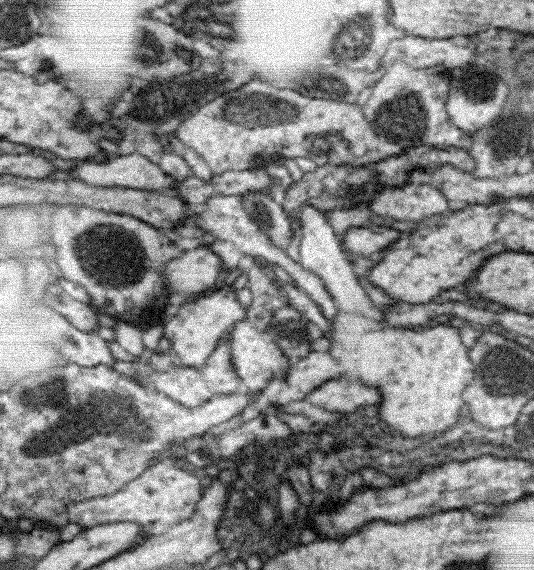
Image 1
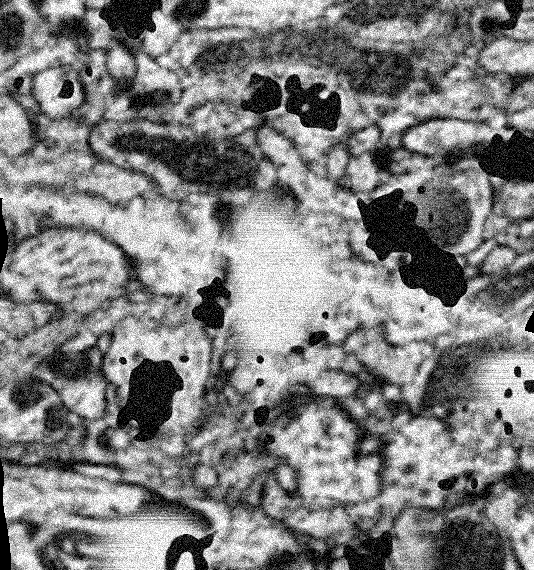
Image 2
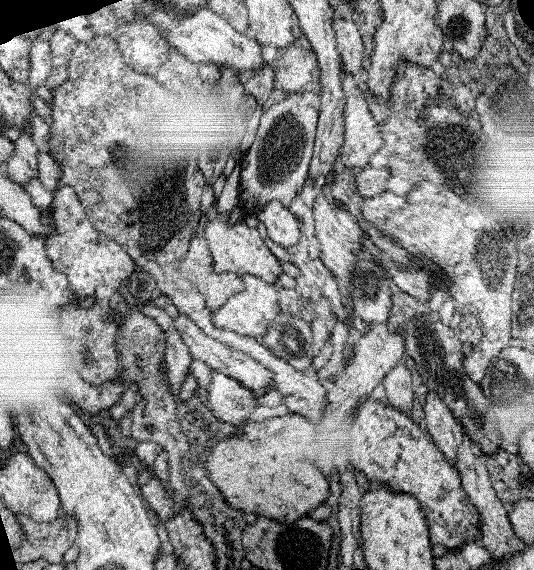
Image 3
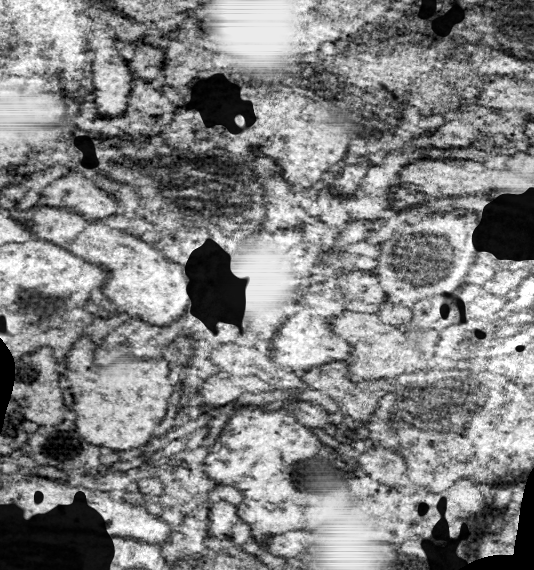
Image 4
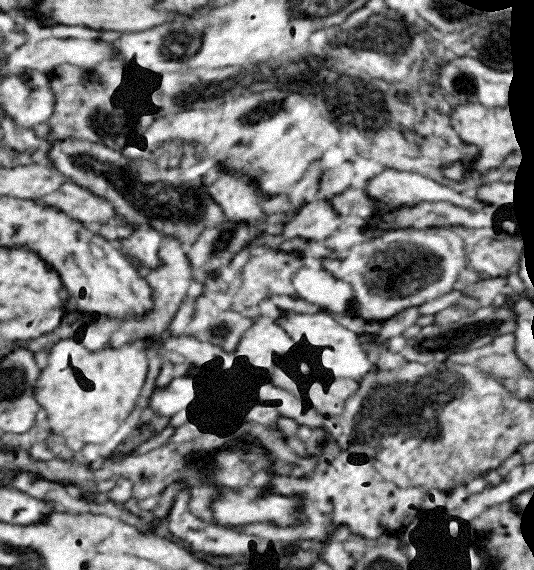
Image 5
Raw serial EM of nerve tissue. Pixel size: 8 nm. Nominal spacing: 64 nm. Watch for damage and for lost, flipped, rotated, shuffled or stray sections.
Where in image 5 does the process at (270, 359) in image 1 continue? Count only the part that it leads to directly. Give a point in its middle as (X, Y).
(260, 351)

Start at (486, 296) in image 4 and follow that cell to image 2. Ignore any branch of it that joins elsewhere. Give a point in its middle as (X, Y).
(500, 258)

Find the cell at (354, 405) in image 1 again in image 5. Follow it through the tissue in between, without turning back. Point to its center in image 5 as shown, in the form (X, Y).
(179, 394)

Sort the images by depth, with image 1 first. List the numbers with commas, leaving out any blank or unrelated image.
1, 3, 5, 2, 4

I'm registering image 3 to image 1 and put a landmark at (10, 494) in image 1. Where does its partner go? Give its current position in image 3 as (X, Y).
(60, 135)

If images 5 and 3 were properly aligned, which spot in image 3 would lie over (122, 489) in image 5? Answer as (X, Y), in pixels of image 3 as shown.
(148, 456)

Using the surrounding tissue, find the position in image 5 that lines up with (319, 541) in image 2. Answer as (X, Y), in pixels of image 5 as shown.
(222, 565)

